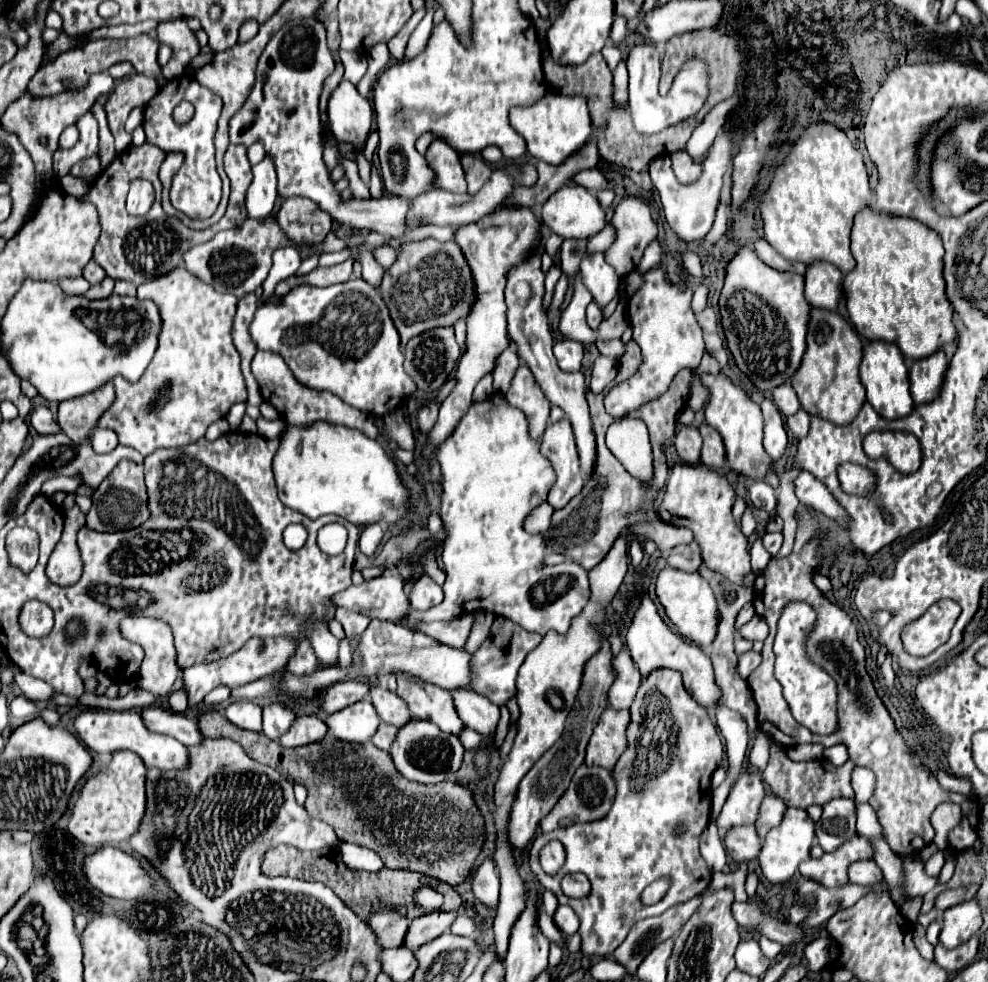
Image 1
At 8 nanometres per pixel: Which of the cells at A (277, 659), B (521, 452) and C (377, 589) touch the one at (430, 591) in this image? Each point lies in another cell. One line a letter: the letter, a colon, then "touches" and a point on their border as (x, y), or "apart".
A: apart
B: touches (433, 605)
C: touches (408, 599)

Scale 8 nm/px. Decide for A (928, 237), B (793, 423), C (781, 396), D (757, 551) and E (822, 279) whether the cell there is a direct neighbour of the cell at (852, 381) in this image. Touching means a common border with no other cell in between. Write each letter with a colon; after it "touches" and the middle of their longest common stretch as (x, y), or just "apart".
A: touches (856, 331)
B: touches (806, 412)
C: touches (796, 394)
D: apart
E: touches (823, 309)

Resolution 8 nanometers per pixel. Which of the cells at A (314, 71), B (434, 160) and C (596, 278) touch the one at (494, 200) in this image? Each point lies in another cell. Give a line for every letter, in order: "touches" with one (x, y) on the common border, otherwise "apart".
A: touches (406, 217)
B: touches (451, 191)
C: apart

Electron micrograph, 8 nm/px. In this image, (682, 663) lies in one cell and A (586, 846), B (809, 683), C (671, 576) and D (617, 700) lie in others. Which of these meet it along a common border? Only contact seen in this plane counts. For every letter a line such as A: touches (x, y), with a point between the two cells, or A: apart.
A: touches (682, 684)
B: apart
C: touches (686, 639)
D: touches (633, 661)

